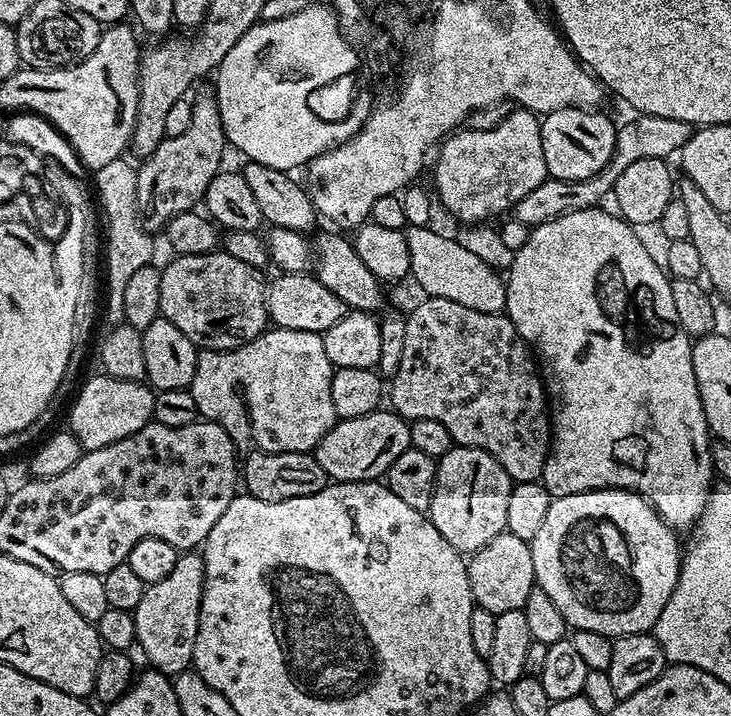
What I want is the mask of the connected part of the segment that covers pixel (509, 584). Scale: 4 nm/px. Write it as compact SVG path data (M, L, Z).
M506 530L486 542L486 546L471 553L467 566L475 607L494 613L523 608L526 598L530 598L530 590L536 584L531 543L522 538L514 538L514 534Z

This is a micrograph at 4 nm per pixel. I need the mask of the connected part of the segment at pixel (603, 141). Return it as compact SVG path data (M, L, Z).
M563 108L547 113L541 119L540 129L542 130L542 154L546 158L546 170L553 180L585 180L594 178L610 162L616 145L617 125L612 124L608 116L603 116L600 110L591 108Z

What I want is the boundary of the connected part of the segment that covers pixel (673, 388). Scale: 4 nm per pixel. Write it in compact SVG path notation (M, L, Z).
M597 206L574 210L550 222L535 225L526 238L526 246L522 246L522 250L515 253L511 266L506 269L504 312L514 322L521 338L538 357L546 373L546 392L551 400L550 451L544 463L542 483L553 498L566 494L582 494L599 488L625 488L638 493L639 496L645 496L654 506L656 513L674 530L692 530L699 525L700 516L704 513L714 487L710 433L692 365L693 341L679 325L678 309L674 307L672 280L662 267L661 261L657 257L655 260L648 253L647 246L640 241L640 236L636 233L639 231L623 216L612 210L603 212L602 209L603 207Z

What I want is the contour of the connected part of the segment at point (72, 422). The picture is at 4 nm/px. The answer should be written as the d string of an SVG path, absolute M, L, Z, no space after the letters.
M107 374L99 375L92 376L84 385L79 385L75 393L76 401L68 412L67 427L78 438L81 449L90 452L102 446L110 446L110 442L130 438L130 434L138 434L142 426L153 423L156 401L156 392L147 383L140 380L123 380Z

